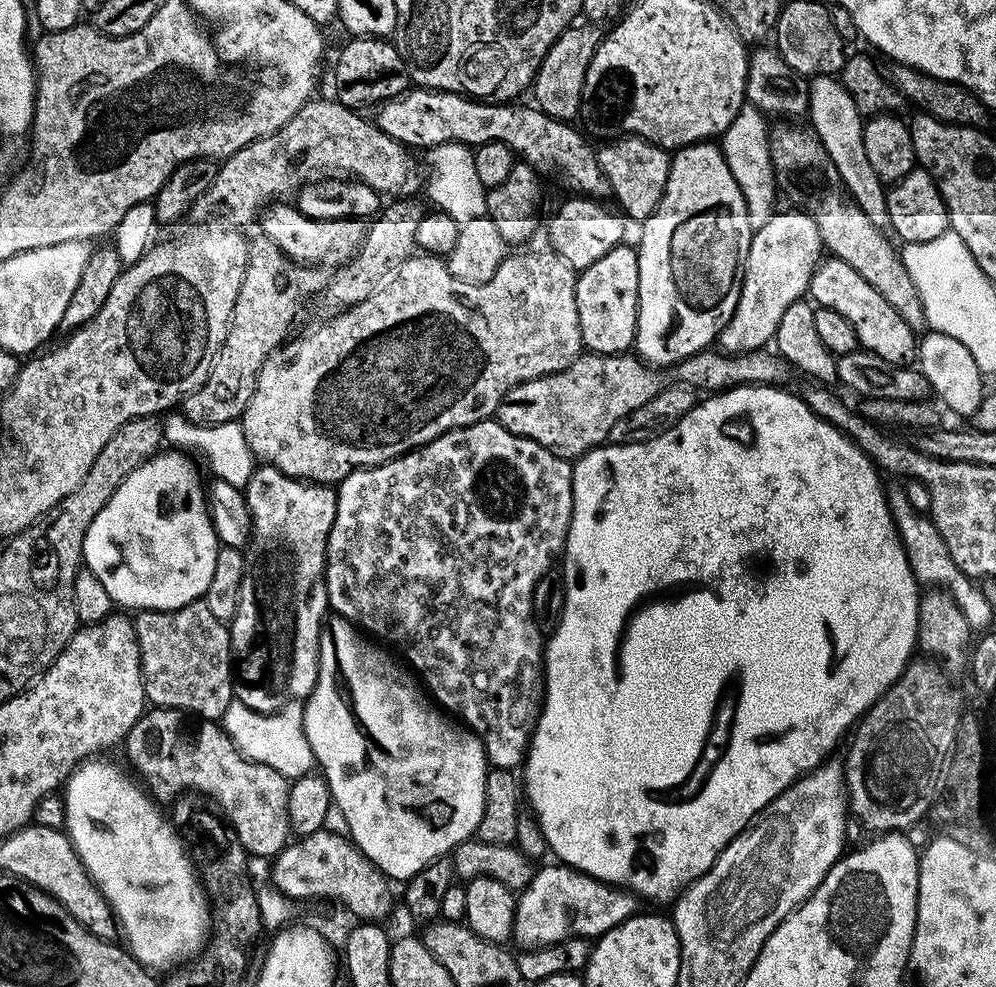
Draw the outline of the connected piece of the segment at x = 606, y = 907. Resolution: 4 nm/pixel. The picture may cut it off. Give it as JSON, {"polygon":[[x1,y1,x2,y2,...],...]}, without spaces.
{"polygon":[[551,863,545,868,537,867,532,873,532,880,528,883,527,888,516,896,512,940,515,943,520,943,521,949,545,948,554,942,562,942,566,938,574,938,575,936,599,938,617,928,622,921,637,915,638,898,628,889,615,888,612,884,595,880,593,876,587,876,585,872,579,872,576,868,569,868,566,864]]}

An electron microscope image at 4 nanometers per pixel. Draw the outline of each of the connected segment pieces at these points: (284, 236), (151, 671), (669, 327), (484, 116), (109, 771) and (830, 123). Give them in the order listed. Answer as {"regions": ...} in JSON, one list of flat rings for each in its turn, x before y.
{"regions":[[[271,201,258,216,259,229,272,238,290,260,320,268,343,267,359,251,362,241,362,224,359,217,338,220,316,220,302,214,293,203]],[[207,599,172,612,140,610,134,623,147,703,158,708,181,708,202,720,224,717,226,706,234,703,232,634,225,621,214,618]],[[701,142,688,144,679,149,671,157,672,165,670,174,666,178,666,190,648,220,643,221,640,232,640,244,636,248,638,258,638,306,636,307,636,338,634,341,635,355,639,356,649,366,661,366,669,364,675,366,688,356,711,349,717,343,721,330,728,325,734,310,738,306,738,294,742,290,742,278,744,277,744,263,746,254,750,254,750,242,753,230,747,217,746,200,738,182,730,172,730,166,724,160,721,145,716,142]],[[412,86,393,100,385,100,379,105,380,113,374,116,374,123,391,140,409,149,429,148,435,150,440,145,453,141,479,146,491,140,502,142,511,148,521,161,537,170,556,168,564,176,564,184,572,194,593,198,607,197,612,191,610,182,600,165,597,149,584,141,584,136,571,123,555,120,540,111,539,107,527,108,521,102,485,102,462,96,458,92,437,92,434,88]],[[108,758,85,760,63,785,66,835,72,841,72,848,78,854,84,871,103,894,119,927,132,932,136,924,140,924,140,940,152,950,153,962,164,968,167,964,191,961,205,947,210,936,210,901,196,865,192,863,181,833,165,813,163,816,156,809,157,801,114,761,104,759]],[[817,76,808,86,807,119,810,127,830,154,830,159,837,167,838,174,847,195,856,203,866,216,880,229,888,228,888,207,886,206,886,185,876,176,867,158,866,146,863,145,865,121,860,115,854,98,840,83,836,76]]]}

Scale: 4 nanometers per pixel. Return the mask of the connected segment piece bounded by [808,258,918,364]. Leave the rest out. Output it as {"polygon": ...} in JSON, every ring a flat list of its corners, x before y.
{"polygon":[[835,258,821,259,812,273,808,292,819,307,838,310,842,318,850,318,850,326,854,326,863,351,878,354,891,364,904,364,911,361,908,360,911,356,913,359,917,355,917,333,912,332,902,315,898,314,898,311,874,290,874,286,870,286,869,282,846,262]]}

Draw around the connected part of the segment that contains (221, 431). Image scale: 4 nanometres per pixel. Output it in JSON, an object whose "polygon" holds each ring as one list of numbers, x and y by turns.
{"polygon":[[172,410,161,419,161,437,173,449,205,456,214,472,212,474,235,488,242,490,255,472,256,459,246,442,245,432,239,421,211,425,192,424,181,411]]}

